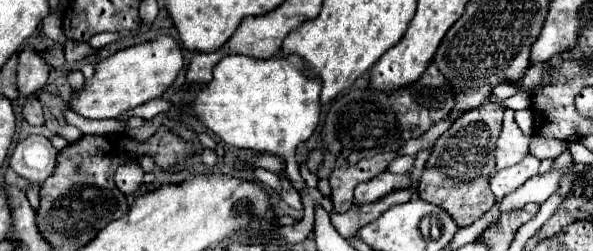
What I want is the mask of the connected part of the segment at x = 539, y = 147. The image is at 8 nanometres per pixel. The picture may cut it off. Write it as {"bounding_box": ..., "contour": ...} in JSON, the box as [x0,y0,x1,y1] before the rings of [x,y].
{"bounding_box":[530,134,568,160],"contour":[[[534,134],[530,140],[530,154],[534,158],[540,158],[540,160],[546,160],[546,158],[556,160],[566,150],[566,146],[568,146],[566,142],[544,140],[544,138],[536,138],[536,134]]]}

